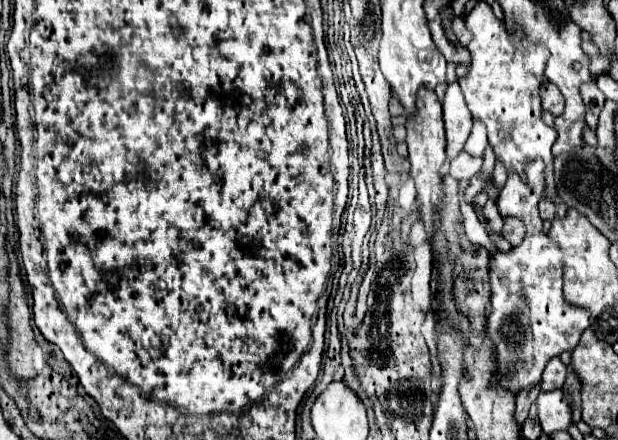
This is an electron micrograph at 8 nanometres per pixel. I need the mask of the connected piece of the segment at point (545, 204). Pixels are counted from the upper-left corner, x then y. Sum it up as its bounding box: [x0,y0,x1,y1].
[539,199,559,221]

